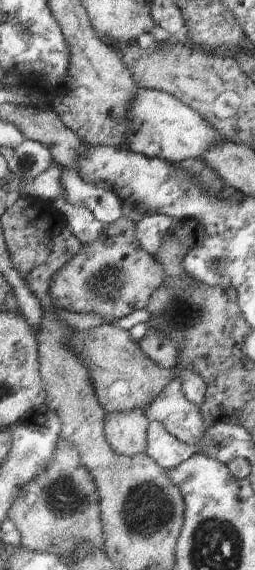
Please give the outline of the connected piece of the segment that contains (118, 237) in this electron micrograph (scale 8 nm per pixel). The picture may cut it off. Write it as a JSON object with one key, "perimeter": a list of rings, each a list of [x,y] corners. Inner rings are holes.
{"perimeter":[[[123,217],[115,223],[103,225],[97,239],[81,244],[80,252],[54,273],[49,293],[55,309],[76,314],[94,313],[109,321],[118,320],[127,317],[133,311],[145,309],[151,294],[164,285],[162,265],[139,245],[133,235],[136,230],[135,221]]]}

